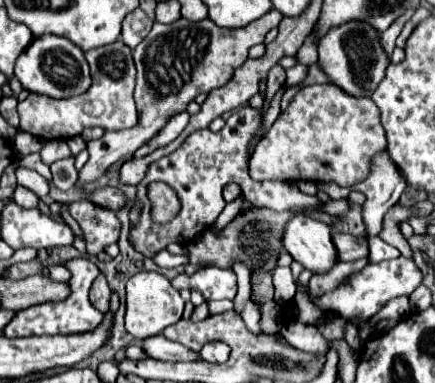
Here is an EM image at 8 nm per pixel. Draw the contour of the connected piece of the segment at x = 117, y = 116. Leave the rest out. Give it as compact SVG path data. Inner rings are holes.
M115 41L111 45L103 45L103 47L87 51L85 59L91 69L91 79L93 79L91 87L85 93L67 97L67 99L51 99L47 95L29 93L29 97L19 103L19 117L21 117L19 129L21 131L51 141L51 139L69 139L69 137L81 135L81 131L87 127L103 127L107 131L115 131L115 129L127 129L127 127L137 125L137 109L135 109L133 97L131 97L131 93L135 89L135 65L133 65L131 49L127 45L123 45L123 41Z

